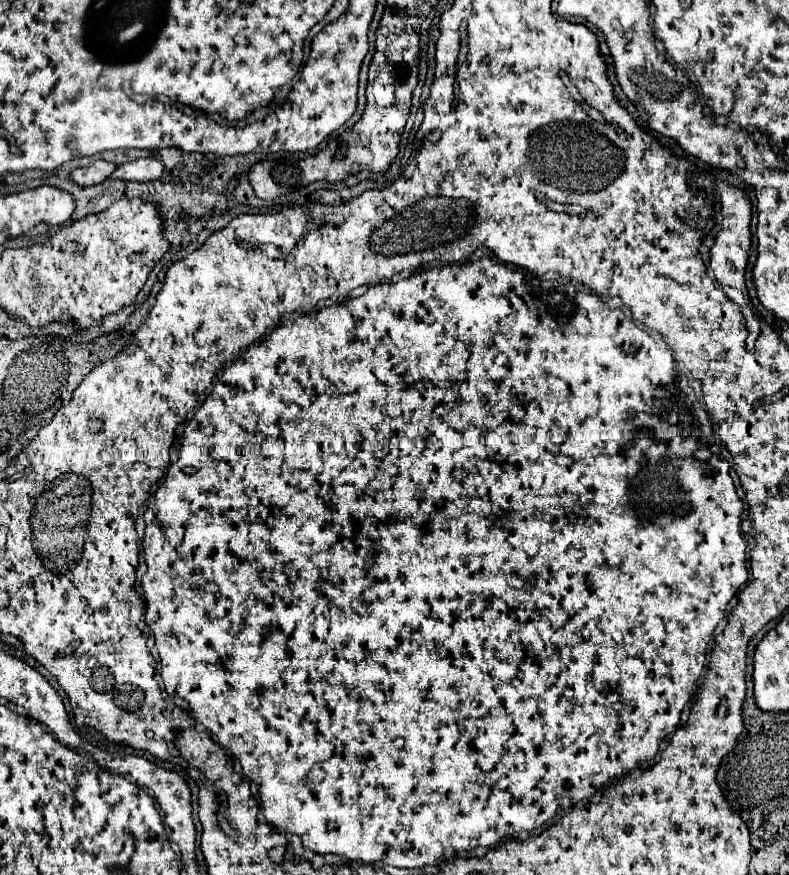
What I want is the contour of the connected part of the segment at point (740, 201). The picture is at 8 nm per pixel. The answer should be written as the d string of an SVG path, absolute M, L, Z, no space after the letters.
M733 184L718 185L719 200L723 202L723 226L721 232L715 238L715 244L711 248L711 269L715 274L715 279L723 286L740 289L747 296L745 279L742 279L741 270L747 268L749 260L749 250L751 250L751 202L739 186Z

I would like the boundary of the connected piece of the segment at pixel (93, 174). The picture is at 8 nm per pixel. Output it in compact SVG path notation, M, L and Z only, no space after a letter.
M97 160L93 164L89 164L87 168L77 168L71 174L71 180L77 182L79 186L93 186L103 182L105 178L109 178L113 174L113 170L117 168L117 164L107 162L107 160Z

